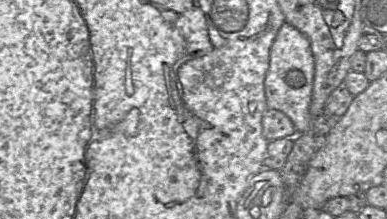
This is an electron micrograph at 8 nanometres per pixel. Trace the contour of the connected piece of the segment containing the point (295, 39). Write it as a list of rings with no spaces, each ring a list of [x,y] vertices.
[[[285,22],[271,46],[270,63],[264,87],[267,106],[282,111],[293,122],[298,133],[312,132],[313,117],[310,114],[315,61],[307,37],[297,28]]]

